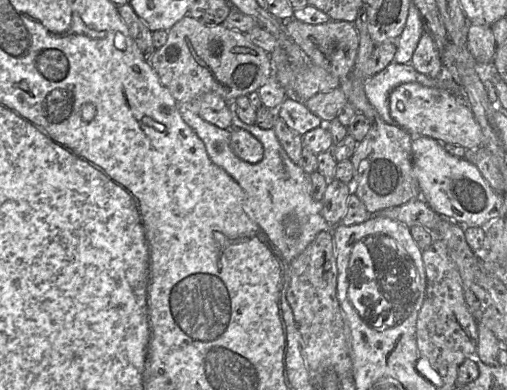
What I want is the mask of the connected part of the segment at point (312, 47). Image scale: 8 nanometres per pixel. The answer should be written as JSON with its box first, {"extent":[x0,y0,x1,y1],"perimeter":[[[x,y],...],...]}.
{"extent":[282,17,359,80],"perimeter":[[[294,17],[282,19],[287,34],[306,53],[313,63],[343,80],[347,78],[356,62],[359,50],[359,35],[354,23],[330,20],[323,24],[308,24]]]}

